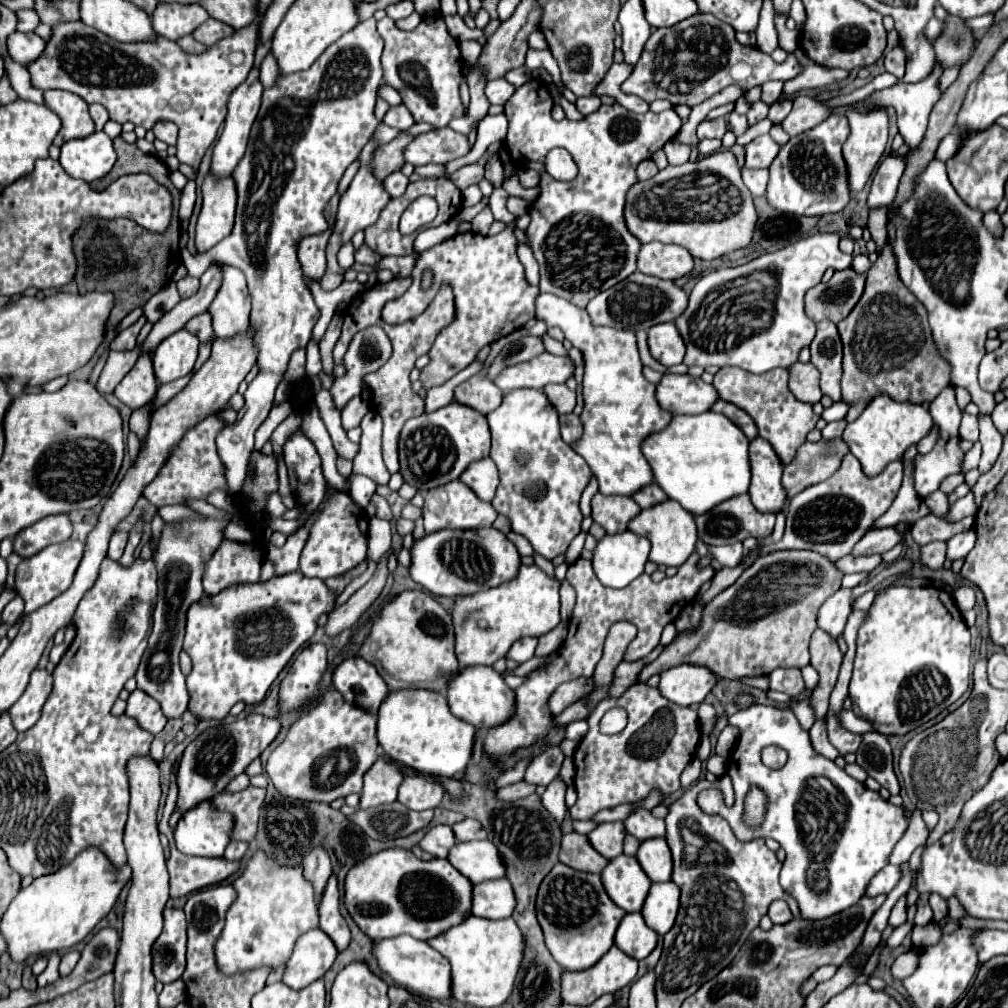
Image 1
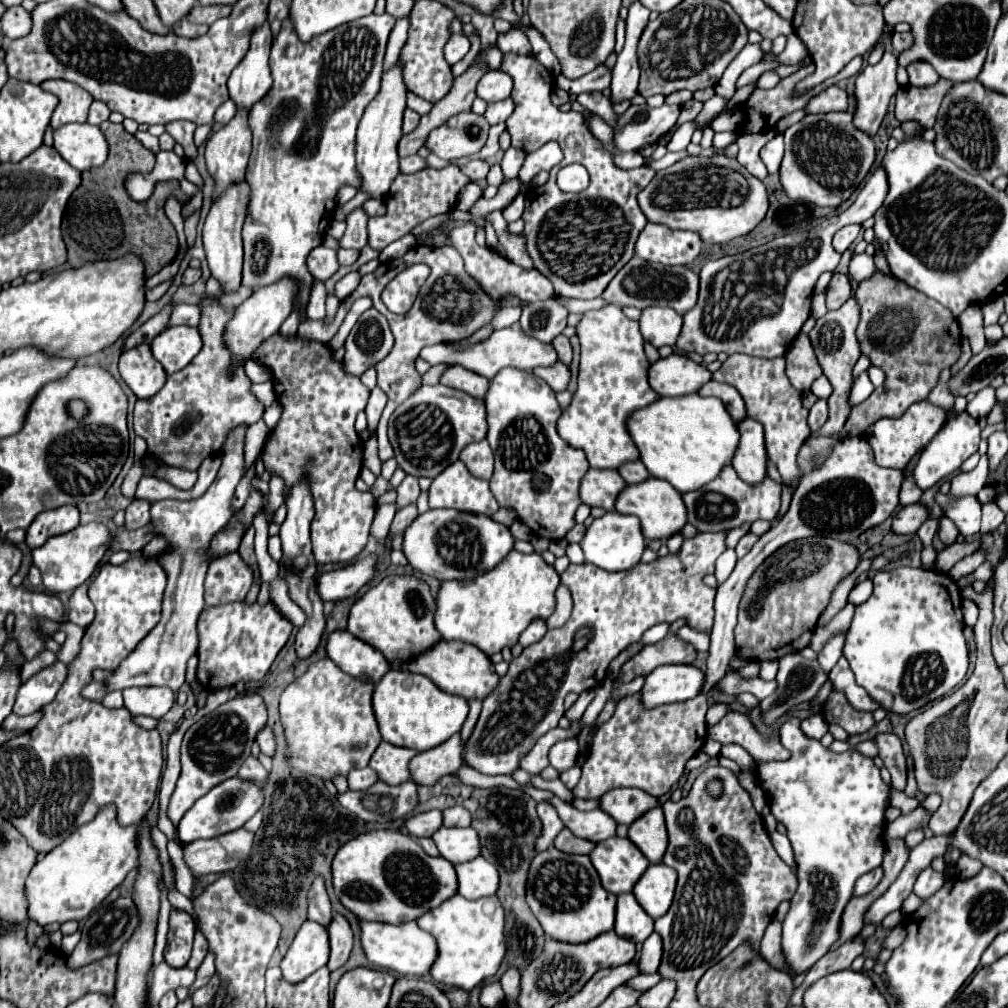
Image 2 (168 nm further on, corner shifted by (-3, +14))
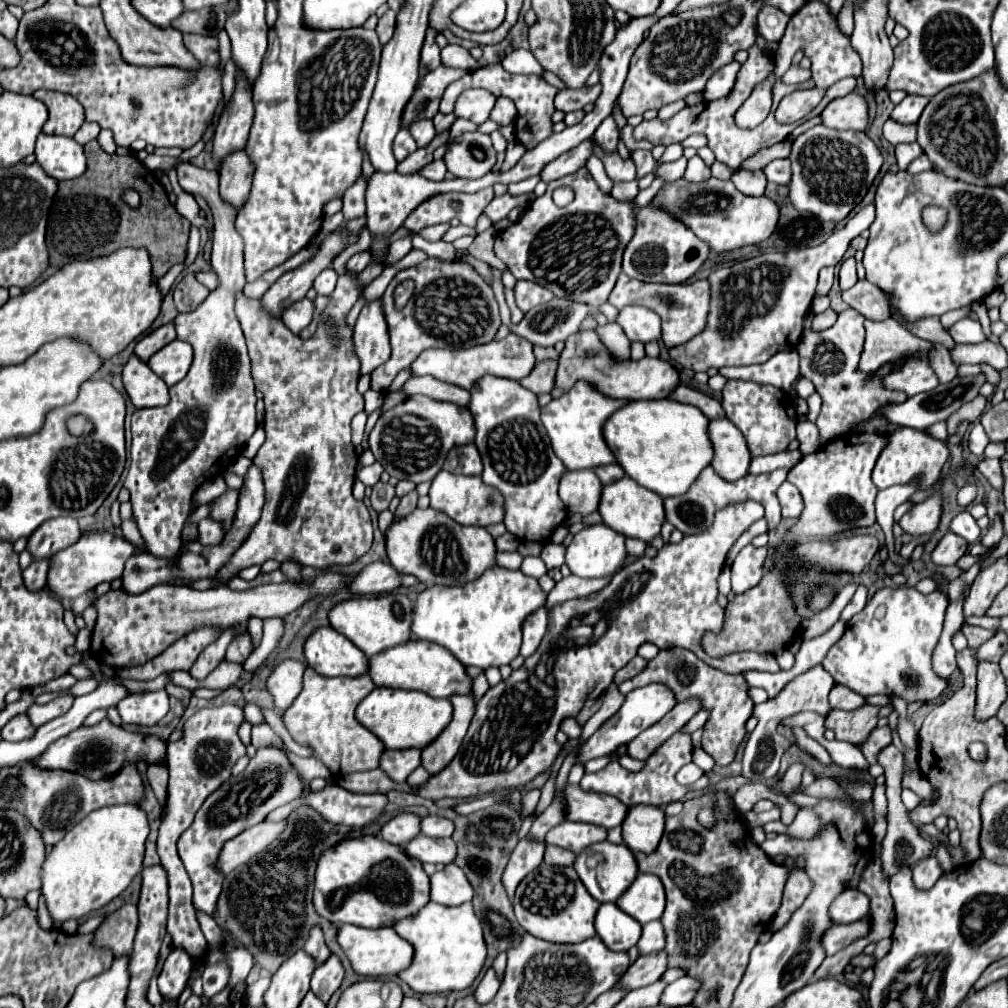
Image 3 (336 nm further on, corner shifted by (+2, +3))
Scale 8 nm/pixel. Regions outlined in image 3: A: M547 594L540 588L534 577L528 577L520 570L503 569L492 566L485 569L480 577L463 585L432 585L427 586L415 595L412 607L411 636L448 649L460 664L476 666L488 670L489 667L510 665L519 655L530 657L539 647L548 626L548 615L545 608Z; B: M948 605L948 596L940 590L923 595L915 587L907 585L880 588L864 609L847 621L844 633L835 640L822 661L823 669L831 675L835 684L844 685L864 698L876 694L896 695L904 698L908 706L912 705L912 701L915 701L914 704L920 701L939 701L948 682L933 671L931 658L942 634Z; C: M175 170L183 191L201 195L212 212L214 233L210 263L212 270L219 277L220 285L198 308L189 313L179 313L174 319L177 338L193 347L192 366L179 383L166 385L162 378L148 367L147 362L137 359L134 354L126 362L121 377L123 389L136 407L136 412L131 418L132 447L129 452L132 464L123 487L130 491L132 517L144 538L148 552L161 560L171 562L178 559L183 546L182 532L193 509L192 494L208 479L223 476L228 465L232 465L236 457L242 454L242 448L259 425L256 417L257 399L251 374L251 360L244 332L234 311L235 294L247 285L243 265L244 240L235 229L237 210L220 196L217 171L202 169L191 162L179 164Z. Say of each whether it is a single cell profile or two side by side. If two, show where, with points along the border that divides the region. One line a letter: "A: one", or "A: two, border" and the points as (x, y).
A: two, border (544, 606), (542, 605), (537, 608), (522, 622), (522, 639), (519, 653)
B: one
C: two, border (169, 386), (169, 401), (165, 405), (138, 408), (136, 410)

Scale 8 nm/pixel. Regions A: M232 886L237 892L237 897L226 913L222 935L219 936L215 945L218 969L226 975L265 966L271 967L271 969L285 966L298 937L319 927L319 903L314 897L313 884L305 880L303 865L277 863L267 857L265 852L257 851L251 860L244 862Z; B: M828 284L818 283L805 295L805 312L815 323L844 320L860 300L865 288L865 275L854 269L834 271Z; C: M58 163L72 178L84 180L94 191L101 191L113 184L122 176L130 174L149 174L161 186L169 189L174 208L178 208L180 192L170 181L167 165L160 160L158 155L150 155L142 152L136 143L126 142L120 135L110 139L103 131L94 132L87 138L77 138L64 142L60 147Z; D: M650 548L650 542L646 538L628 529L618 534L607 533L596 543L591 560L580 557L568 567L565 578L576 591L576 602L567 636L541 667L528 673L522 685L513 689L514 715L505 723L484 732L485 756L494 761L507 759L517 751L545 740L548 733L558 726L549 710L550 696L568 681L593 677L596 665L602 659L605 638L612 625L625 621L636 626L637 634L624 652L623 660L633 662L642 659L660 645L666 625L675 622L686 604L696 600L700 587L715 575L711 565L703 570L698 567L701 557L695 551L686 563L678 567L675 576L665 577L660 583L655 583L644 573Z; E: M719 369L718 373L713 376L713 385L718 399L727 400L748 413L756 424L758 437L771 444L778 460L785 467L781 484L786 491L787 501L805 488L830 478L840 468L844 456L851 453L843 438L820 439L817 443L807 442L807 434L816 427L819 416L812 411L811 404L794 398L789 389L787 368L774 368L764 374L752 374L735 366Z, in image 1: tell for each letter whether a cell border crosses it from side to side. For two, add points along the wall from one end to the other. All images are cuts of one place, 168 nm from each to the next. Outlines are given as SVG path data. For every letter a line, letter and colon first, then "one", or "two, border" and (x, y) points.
A: one
B: one
C: two, border (113, 139), (112, 145), (116, 158), (112, 167), (99, 179), (89, 184)
D: two, border (591, 560), (593, 573), (604, 585), (609, 587), (624, 587), (643, 573)
E: two, border (806, 442), (797, 449), (795, 455), (785, 467)

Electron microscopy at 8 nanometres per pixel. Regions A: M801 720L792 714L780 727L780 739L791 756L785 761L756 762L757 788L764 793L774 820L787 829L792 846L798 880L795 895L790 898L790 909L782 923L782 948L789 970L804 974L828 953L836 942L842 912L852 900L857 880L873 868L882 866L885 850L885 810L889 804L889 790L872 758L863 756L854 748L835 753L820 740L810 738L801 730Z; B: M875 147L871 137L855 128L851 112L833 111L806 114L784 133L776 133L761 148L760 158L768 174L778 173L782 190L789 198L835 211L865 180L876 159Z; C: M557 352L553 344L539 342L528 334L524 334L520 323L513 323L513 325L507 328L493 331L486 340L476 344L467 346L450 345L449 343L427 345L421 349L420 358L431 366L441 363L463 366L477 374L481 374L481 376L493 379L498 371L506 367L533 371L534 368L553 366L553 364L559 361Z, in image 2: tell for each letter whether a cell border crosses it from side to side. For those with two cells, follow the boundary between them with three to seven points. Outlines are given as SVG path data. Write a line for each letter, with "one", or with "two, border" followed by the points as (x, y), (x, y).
A: one
B: two, border (782, 133), (783, 154), (778, 172)
C: one

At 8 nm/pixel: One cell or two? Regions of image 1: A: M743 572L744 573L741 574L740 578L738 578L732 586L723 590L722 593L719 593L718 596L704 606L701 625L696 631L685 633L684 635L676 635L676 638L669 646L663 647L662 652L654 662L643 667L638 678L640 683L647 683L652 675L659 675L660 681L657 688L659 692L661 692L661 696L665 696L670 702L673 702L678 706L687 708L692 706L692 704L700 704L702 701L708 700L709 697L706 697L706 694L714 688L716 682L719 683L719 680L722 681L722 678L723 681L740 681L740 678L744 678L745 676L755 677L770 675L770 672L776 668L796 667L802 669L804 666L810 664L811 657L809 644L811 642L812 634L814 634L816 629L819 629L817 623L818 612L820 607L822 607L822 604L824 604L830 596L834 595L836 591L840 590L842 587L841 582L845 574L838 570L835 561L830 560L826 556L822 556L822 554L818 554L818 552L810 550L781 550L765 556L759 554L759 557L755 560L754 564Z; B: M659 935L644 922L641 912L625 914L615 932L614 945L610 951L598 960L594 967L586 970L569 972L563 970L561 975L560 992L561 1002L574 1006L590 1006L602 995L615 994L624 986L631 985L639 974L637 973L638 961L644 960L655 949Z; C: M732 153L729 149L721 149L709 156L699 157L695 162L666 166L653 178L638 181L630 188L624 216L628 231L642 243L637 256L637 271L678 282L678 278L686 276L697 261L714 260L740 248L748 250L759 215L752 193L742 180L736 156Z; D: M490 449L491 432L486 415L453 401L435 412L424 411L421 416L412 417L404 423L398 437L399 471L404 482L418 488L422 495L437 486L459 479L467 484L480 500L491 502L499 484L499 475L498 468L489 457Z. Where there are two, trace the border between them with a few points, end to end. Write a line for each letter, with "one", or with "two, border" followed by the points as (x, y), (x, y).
A: two, border (659, 675), (665, 669), (688, 662), (707, 667), (718, 680)
B: two, border (614, 945), (626, 953), (637, 961)
C: two, border (642, 244), (657, 240), (663, 243), (682, 245), (696, 261)
D: two, border (488, 457), (472, 461), (461, 472), (459, 479)

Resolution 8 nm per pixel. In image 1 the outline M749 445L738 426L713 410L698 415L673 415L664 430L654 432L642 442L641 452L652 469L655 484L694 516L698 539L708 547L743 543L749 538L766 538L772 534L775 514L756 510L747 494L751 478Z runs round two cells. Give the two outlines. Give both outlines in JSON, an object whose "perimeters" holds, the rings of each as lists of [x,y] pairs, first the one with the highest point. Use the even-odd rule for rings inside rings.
{"perimeters":[[[[707,410],[698,415],[673,415],[664,430],[647,436],[641,445],[641,452],[654,476],[655,484],[664,490],[666,496],[680,503],[693,516],[699,516],[726,500],[747,493],[750,487],[750,441],[731,423],[726,416]]],[[[745,493],[734,496],[725,502],[717,504],[709,512],[694,516],[698,539],[708,547],[743,543],[746,539],[770,537],[775,525],[773,512],[760,512],[753,506],[750,495]]]]}

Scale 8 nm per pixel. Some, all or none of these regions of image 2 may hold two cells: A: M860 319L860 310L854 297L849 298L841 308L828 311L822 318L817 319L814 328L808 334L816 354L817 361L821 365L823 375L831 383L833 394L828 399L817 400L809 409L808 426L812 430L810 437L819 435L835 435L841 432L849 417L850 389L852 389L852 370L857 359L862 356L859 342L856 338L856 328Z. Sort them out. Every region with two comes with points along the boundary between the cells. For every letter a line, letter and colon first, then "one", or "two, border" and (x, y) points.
A: two, border (828, 399), (826, 420), (821, 427), (812, 432)

